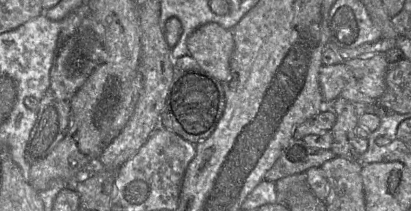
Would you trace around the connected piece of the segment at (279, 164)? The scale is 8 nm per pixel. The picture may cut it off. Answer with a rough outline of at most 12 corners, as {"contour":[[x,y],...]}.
{"contour":[[293,138],[264,180],[321,167],[336,155]]}

